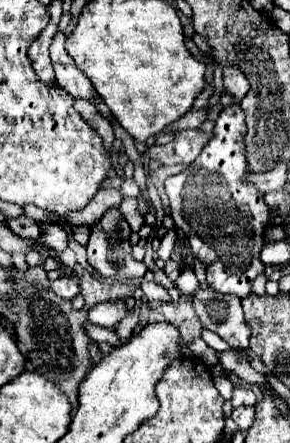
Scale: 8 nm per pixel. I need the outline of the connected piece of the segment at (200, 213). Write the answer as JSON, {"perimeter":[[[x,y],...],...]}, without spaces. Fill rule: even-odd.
{"perimeter":[[[238,105],[222,109],[214,123],[214,137],[206,143],[194,163],[166,181],[174,227],[186,233],[192,255],[204,263],[206,281],[222,293],[252,289],[252,281],[264,273],[258,259],[264,247],[264,227],[270,221],[270,209],[264,193],[250,183],[244,155],[244,111]]]}

